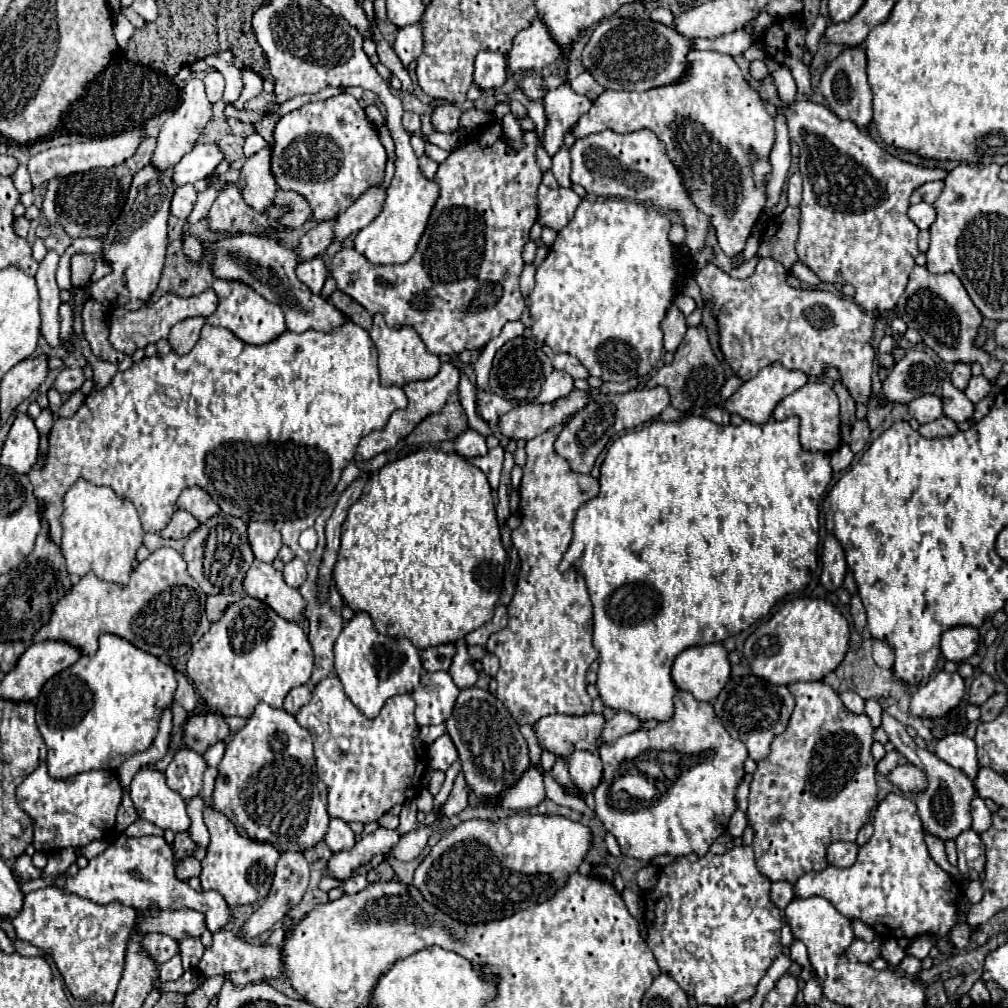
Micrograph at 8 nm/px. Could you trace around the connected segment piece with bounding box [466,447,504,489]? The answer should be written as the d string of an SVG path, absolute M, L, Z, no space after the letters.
M494 447L488 451L488 455L476 457L476 459L466 459L470 465L480 467L482 473L488 477L492 489L498 487L500 483L500 469L502 469L502 461L504 461L504 449L502 447Z

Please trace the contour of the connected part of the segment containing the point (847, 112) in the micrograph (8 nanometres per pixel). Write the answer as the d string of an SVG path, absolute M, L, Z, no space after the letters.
M846 49L840 53L824 71L820 79L820 89L824 97L830 103L830 109L840 117L840 119L850 119L858 127L866 129L870 119L872 119L872 91L866 81L866 53L864 49Z

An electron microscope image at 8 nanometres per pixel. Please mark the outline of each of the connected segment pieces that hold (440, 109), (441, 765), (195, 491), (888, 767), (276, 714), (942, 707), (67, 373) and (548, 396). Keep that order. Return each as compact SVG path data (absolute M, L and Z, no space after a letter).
M440 103L432 111L432 125L440 133L454 133L458 129L458 121L462 111L452 103Z
M446 733L442 737L438 737L428 749L428 767L430 769L446 771L456 759L458 759L458 751Z
M200 487L184 489L182 495L178 497L178 507L188 511L190 515L194 515L200 523L204 523L206 519L210 519L212 515L216 515L220 511L220 507L212 501L212 497Z
M890 751L890 753L886 753L886 757L876 765L876 771L878 773L882 773L884 777L896 767L896 759L898 759L898 753L896 751Z
M258 703L246 727L242 727L228 743L222 763L218 765L218 777L212 795L212 807L224 813L244 835L256 841L266 841L276 847L278 853L306 851L320 843L328 831L328 791L316 773L316 759L312 753L312 733L298 725L294 715L284 709L274 709L266 703Z
M938 671L922 683L910 701L910 713L918 717L942 717L964 697L964 679L958 673Z
M66 367L60 371L60 375L56 377L56 383L54 387L60 391L60 393L72 393L76 389L80 389L84 385L86 377L84 377L84 371L82 367Z
M552 371L542 385L542 391L538 395L538 403L552 403L556 399L564 399L574 391L574 379L566 371Z

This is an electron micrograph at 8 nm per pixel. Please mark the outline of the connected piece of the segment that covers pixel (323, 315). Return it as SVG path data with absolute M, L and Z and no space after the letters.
M236 235L236 237L224 237L218 241L218 245L212 247L212 273L214 277L222 279L238 279L254 287L264 299L270 303L276 303L282 307L286 317L286 327L296 333L304 333L308 329L316 331L330 331L346 321L346 317L330 305L322 297L314 297L304 283L296 279L296 265L298 255L290 247L280 247L272 239L254 237L254 235Z

